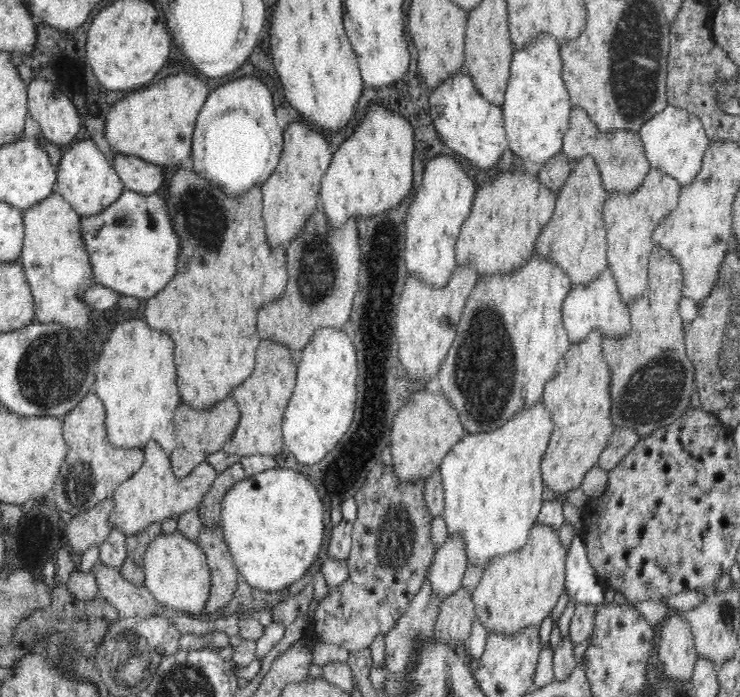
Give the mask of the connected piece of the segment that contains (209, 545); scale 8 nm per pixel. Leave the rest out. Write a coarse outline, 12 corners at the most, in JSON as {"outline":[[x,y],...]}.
{"outline":[[203,526],[198,544],[211,570],[205,609],[229,606],[239,572],[222,527]]}

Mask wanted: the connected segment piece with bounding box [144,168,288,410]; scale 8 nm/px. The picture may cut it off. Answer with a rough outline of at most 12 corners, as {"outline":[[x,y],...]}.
{"outline":[[178,170],[178,274],[144,308],[176,342],[182,403],[254,372],[256,312],[283,294],[261,185]]}

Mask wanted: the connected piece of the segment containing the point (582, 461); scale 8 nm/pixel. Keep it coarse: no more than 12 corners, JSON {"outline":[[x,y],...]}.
{"outline":[[602,332],[572,342],[543,391],[541,461],[559,497],[581,487],[615,428]]}

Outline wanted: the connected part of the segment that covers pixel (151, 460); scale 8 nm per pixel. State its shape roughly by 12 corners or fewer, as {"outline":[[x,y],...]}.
{"outline":[[150,440],[117,486],[109,523],[126,536],[194,510],[217,476],[204,462],[176,478]]}

